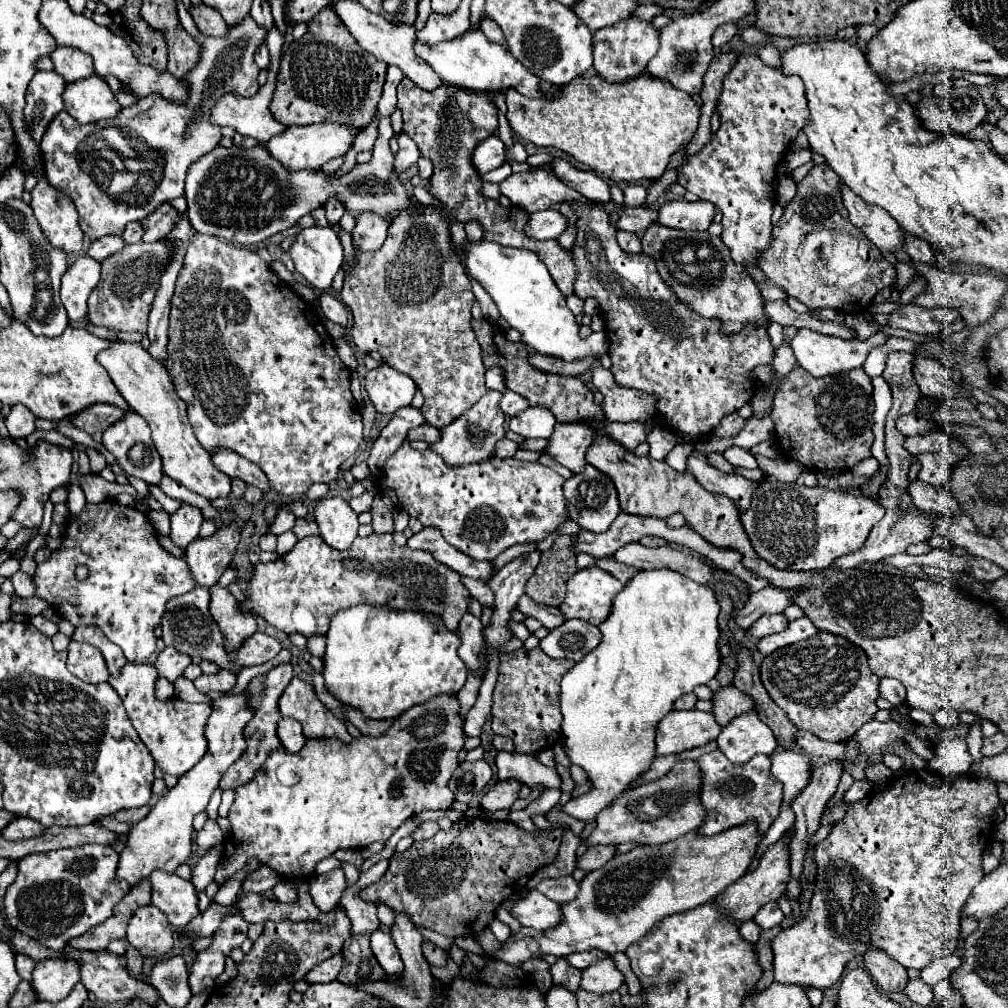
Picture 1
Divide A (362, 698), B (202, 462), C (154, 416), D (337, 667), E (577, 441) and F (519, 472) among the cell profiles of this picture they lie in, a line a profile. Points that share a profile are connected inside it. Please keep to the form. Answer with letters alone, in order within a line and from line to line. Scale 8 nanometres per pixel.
A D
B C
E
F

